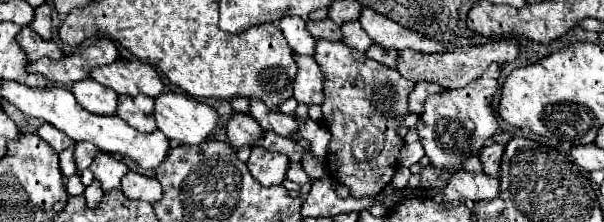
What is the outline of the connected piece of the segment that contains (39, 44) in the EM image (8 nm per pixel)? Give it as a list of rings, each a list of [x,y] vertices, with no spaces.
[[[24,26],[20,30],[20,34],[16,36],[16,42],[22,46],[22,50],[26,52],[26,58],[30,60],[40,60],[40,58],[58,60],[64,56],[64,52],[52,40],[40,38],[30,26]]]

